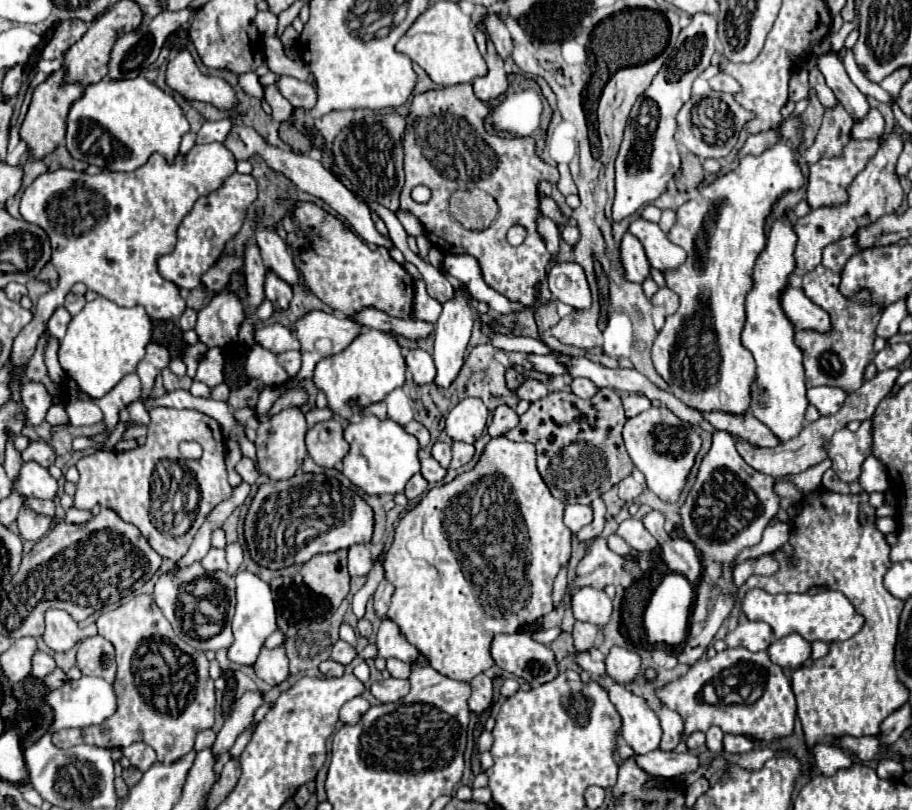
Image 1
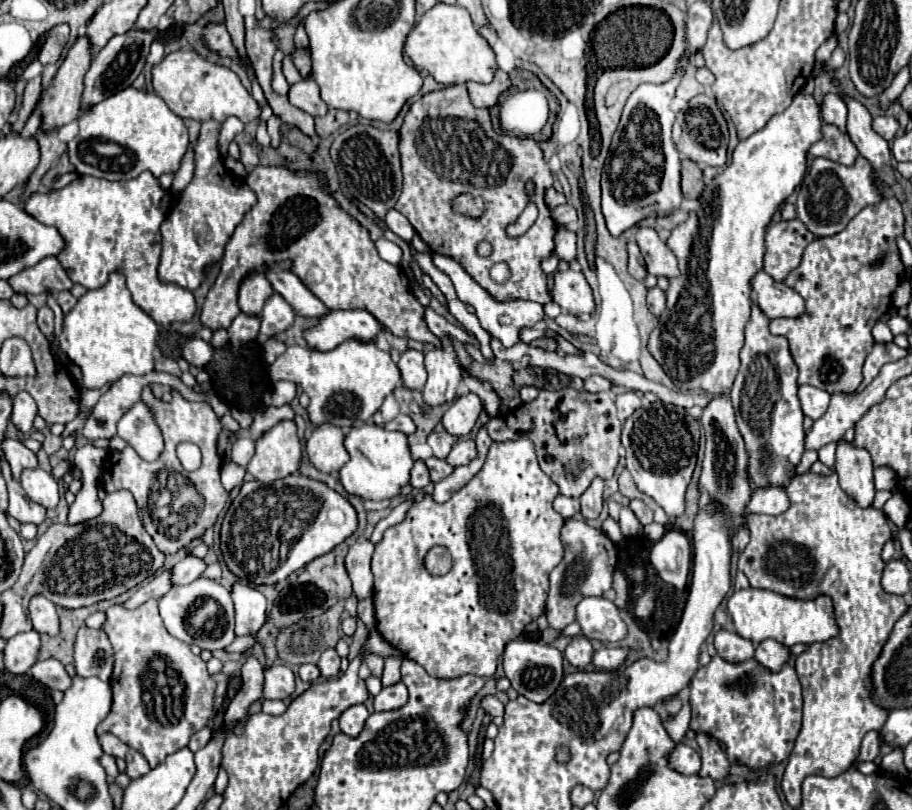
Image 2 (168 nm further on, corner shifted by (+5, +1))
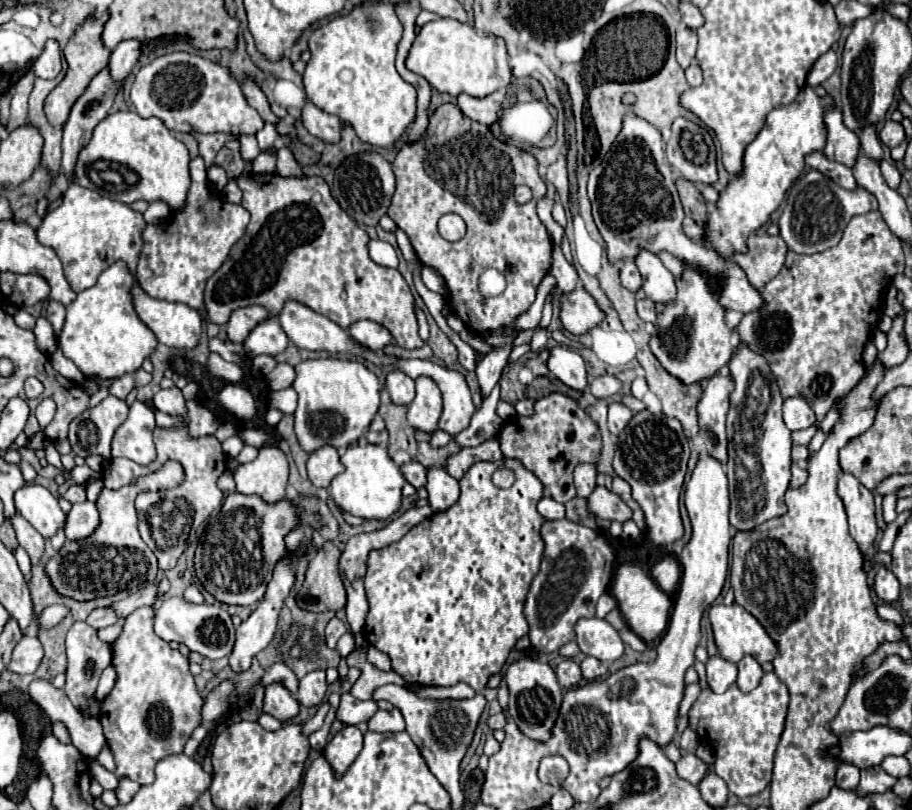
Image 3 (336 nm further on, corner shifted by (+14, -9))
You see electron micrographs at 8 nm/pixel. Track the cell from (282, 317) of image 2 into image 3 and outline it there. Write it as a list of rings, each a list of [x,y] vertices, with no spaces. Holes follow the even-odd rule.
[[[267,318],[265,322],[261,322],[259,326],[253,328],[253,332],[249,334],[249,338],[245,340],[245,352],[247,356],[259,356],[259,354],[269,354],[269,356],[277,356],[287,348],[289,340],[285,336],[285,332],[281,330],[277,318]]]

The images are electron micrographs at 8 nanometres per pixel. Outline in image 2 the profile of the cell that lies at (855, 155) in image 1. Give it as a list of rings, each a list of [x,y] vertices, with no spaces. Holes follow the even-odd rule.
[[[858,156],[852,166],[842,166],[828,158],[814,158],[808,168],[800,192],[798,192],[798,218],[806,224],[816,236],[832,236],[846,228],[846,224],[868,204],[880,202],[882,196],[874,192],[872,184],[872,166],[866,158]]]

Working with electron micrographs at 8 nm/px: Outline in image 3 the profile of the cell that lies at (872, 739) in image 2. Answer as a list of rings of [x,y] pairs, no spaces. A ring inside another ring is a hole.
[[[839,764],[837,766],[837,776],[835,776],[835,786],[843,790],[855,790],[859,784],[859,770],[849,764]]]

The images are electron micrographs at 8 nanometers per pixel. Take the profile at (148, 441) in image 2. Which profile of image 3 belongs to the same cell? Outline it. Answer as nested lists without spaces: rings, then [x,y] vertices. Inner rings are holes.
[[[135,402],[129,408],[127,420],[117,428],[113,436],[113,456],[129,458],[141,466],[153,462],[155,444],[153,444],[155,416],[145,402]]]

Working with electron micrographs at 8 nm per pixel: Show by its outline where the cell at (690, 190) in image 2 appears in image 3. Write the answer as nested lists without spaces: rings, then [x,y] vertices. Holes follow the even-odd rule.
[[[679,178],[677,190],[679,190],[685,214],[691,216],[697,224],[705,224],[707,222],[707,204],[705,204],[701,192],[697,190],[697,186],[685,178]]]

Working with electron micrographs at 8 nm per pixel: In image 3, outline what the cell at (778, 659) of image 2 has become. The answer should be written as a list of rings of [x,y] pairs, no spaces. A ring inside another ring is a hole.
[[[743,656],[739,660],[739,664],[737,664],[737,670],[739,670],[739,674],[737,674],[737,682],[735,684],[739,686],[739,690],[751,692],[751,690],[755,690],[759,686],[763,670],[761,670],[759,662],[753,656]]]

